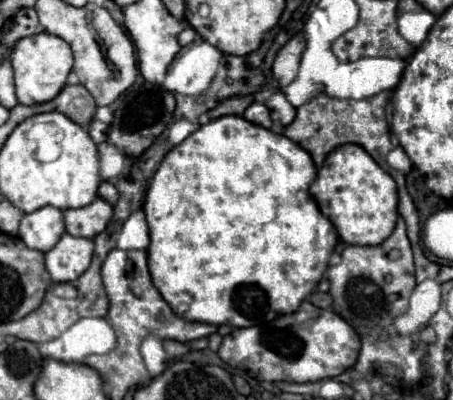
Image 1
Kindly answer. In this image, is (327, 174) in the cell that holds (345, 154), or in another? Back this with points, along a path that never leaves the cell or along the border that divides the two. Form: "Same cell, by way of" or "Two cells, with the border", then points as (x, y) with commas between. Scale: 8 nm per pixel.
Same cell, by way of (349, 163), (332, 172)

